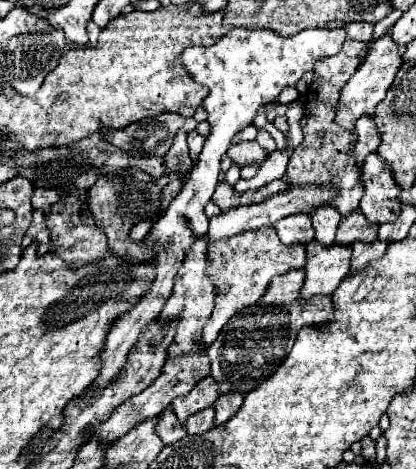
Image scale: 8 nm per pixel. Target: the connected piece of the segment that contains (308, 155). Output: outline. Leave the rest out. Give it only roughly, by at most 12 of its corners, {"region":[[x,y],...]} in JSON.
{"region":[[365,42],[315,62],[291,186],[331,184],[341,216],[363,196],[355,132],[333,122]]}

